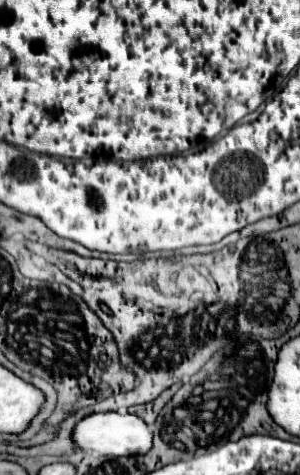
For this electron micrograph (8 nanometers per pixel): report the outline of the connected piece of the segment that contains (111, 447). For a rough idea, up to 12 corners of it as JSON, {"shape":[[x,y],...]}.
{"shape":[[90,413],[72,443],[106,457],[134,457],[152,447],[140,417]]}

